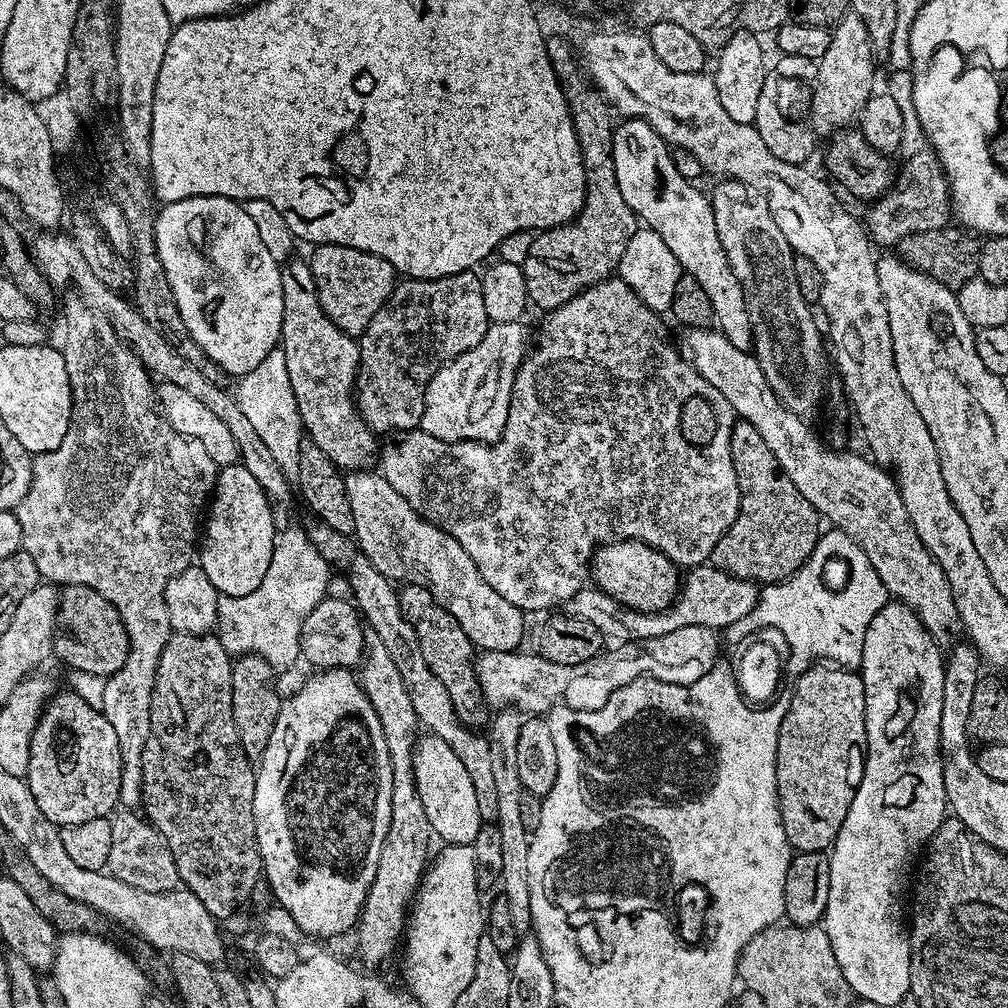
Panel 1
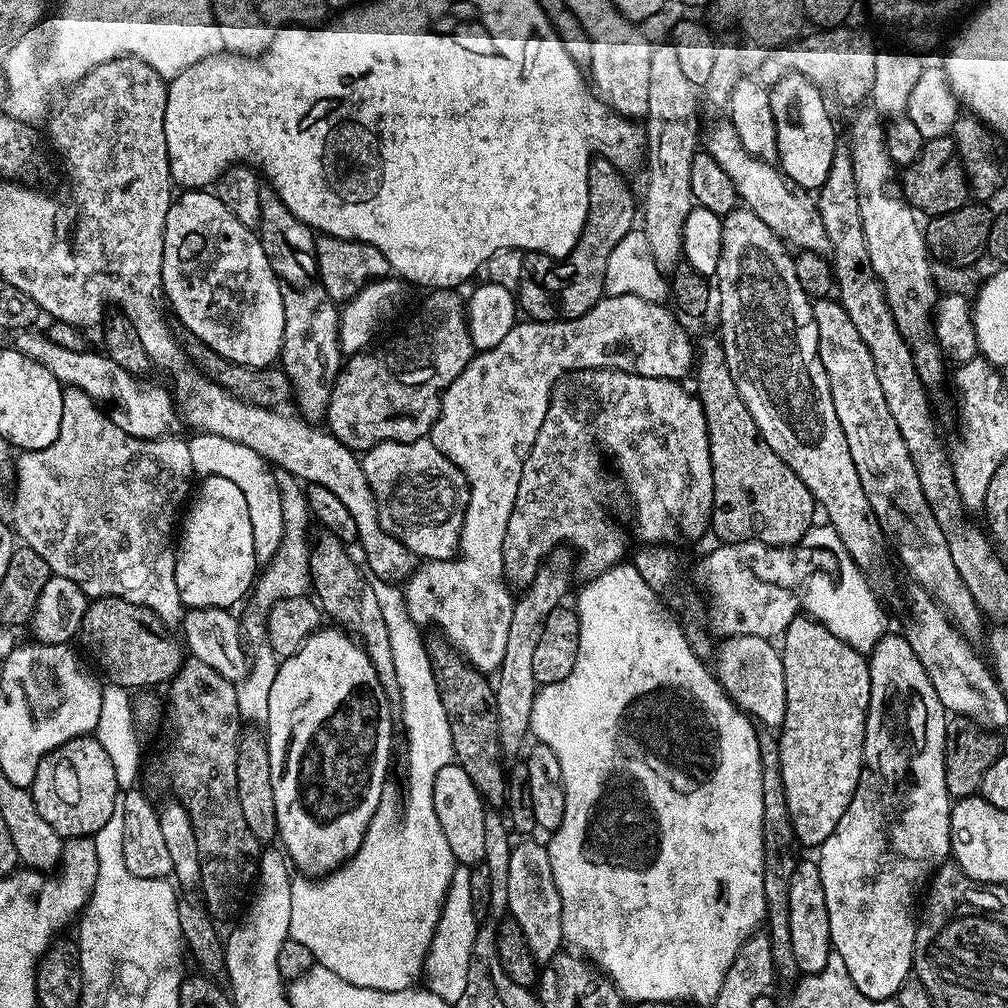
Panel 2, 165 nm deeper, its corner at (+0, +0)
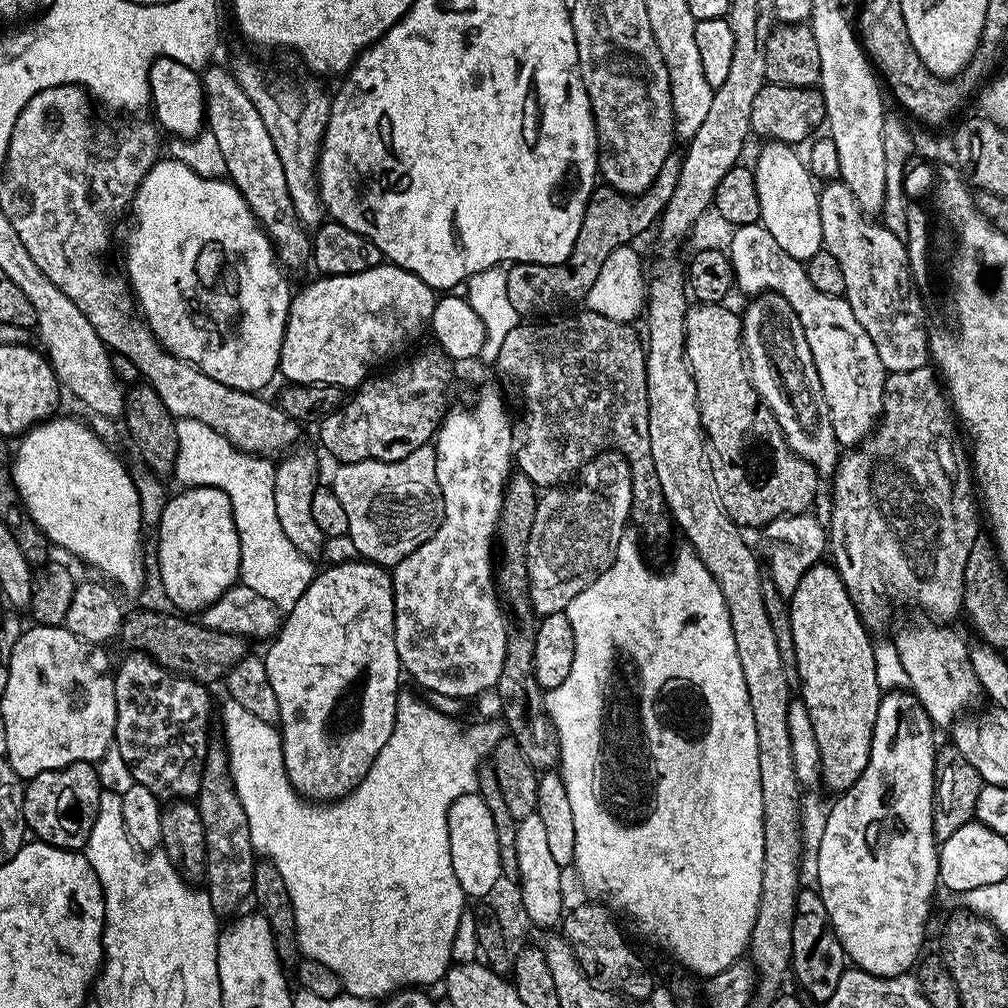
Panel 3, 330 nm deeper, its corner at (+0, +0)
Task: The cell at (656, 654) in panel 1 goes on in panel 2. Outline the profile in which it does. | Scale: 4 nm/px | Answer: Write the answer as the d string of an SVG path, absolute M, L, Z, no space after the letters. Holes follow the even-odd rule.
M729 636L719 641L714 659L714 676L721 689L737 708L754 717L761 725L764 723L763 727L768 730L779 729L786 718L786 674L782 670L781 649L774 645L772 640L757 636Z

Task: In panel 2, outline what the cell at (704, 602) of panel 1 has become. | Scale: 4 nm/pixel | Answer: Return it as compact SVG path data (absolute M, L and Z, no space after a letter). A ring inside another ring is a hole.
M745 540L742 544L720 542L715 546L717 548L696 568L708 591L706 619L711 631L720 638L757 636L772 640L783 637L792 619L802 612L789 553L757 540Z

